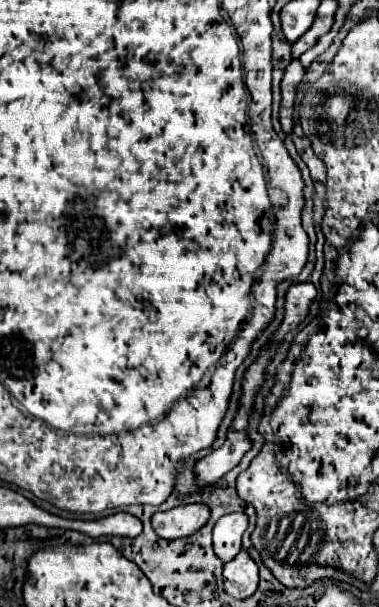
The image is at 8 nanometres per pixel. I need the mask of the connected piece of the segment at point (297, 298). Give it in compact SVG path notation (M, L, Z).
M297 283L297 285L291 285L287 295L285 295L285 319L277 331L277 335L273 339L279 339L283 341L283 337L293 331L309 313L309 305L313 303L317 295L317 289L313 283Z

